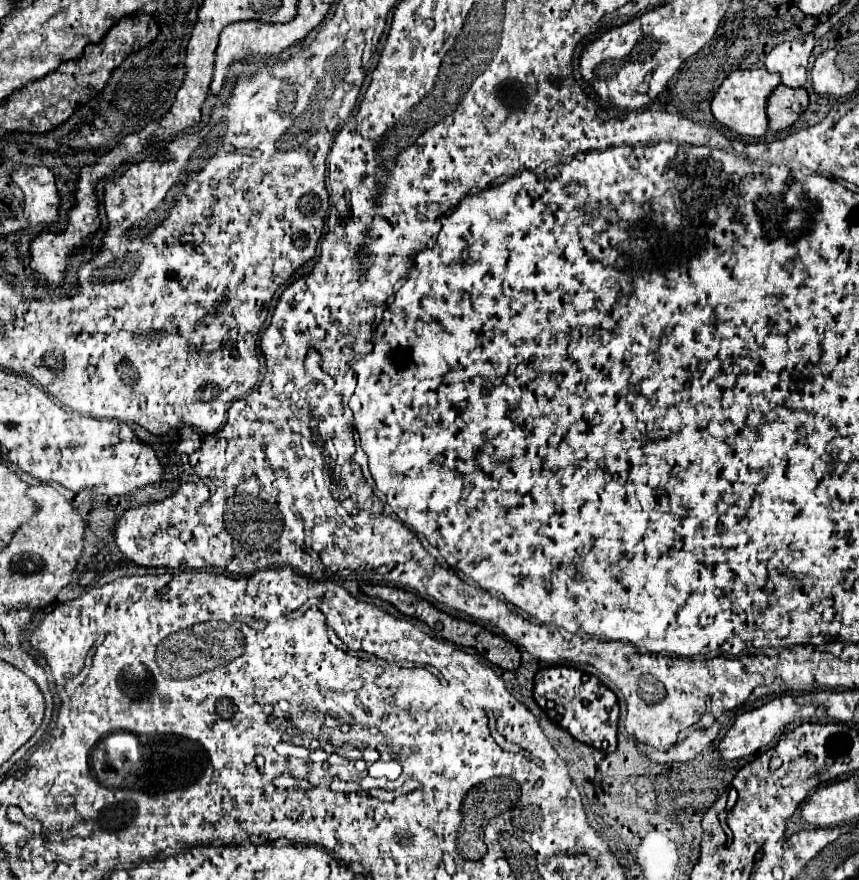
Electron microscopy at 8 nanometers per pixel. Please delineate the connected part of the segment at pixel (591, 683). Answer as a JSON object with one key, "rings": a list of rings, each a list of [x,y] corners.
{"rings":[[[572,666],[542,668],[534,676],[534,698],[538,706],[548,714],[548,718],[556,720],[576,740],[598,750],[616,748],[618,698],[596,676],[576,670]]]}

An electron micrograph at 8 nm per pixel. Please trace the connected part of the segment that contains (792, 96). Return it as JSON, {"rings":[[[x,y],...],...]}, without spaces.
{"rings":[[[780,84],[770,94],[768,106],[766,106],[770,130],[778,132],[782,128],[792,126],[806,108],[808,108],[806,88],[786,88]]]}

